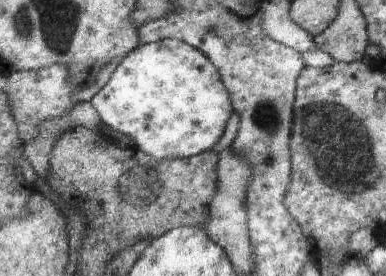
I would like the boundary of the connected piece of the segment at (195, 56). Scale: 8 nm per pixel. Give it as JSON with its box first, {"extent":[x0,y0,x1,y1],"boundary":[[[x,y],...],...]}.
{"extent":[90,39,233,161],"boundary":[[[163,39],[133,50],[90,103],[105,127],[132,138],[145,154],[168,161],[211,150],[233,112],[217,68],[200,50],[179,39]]]}

